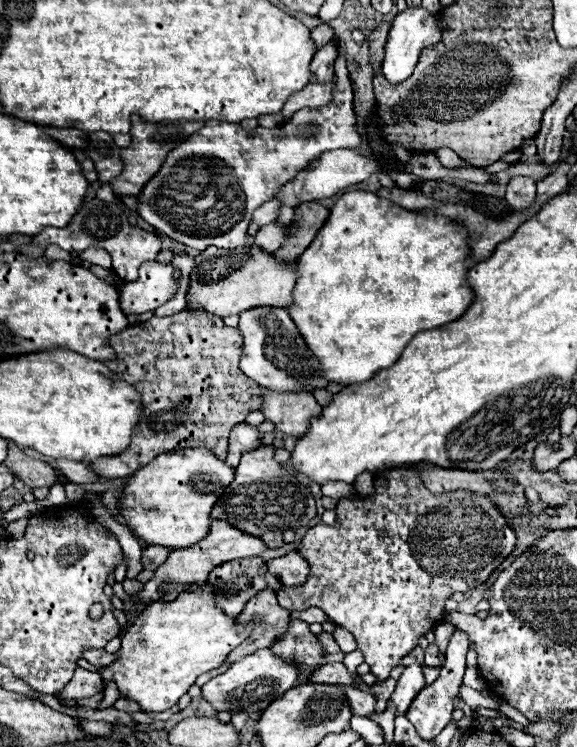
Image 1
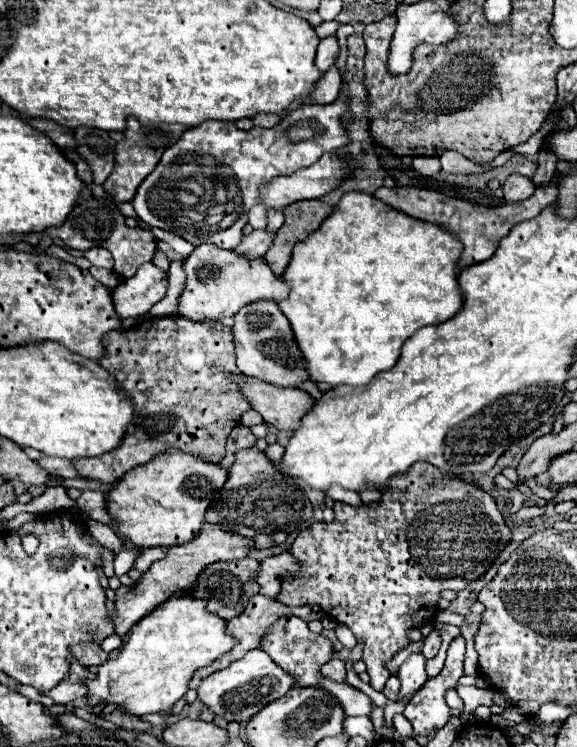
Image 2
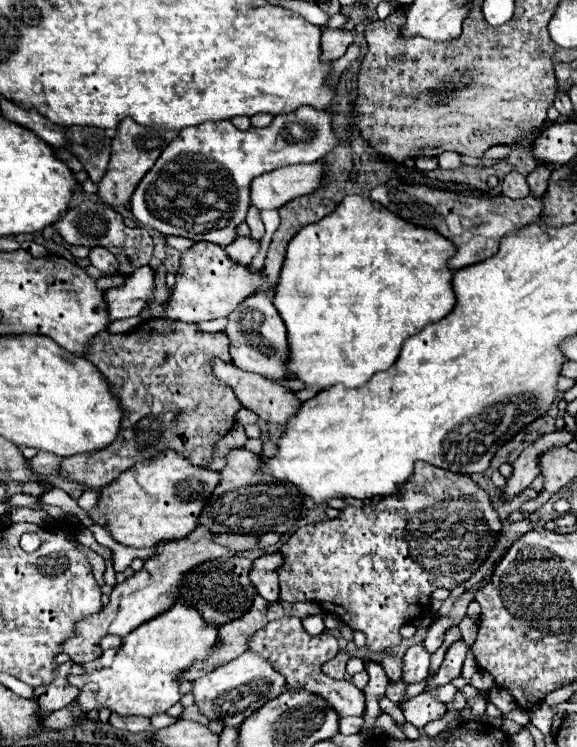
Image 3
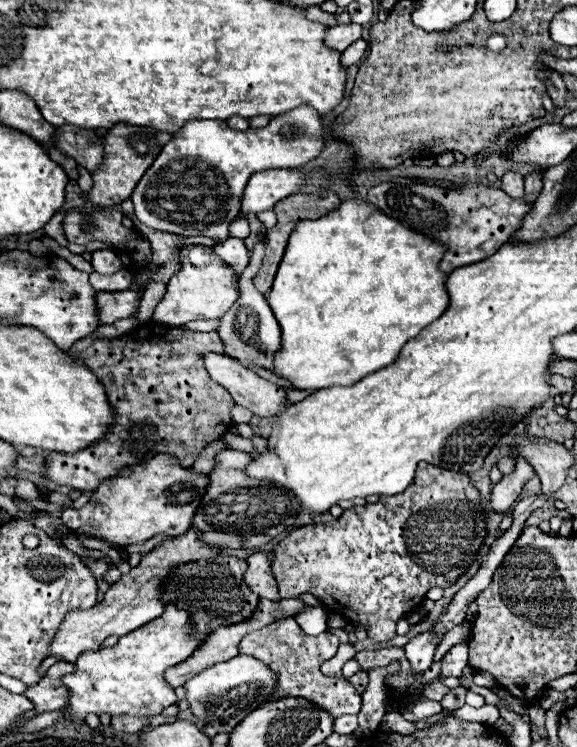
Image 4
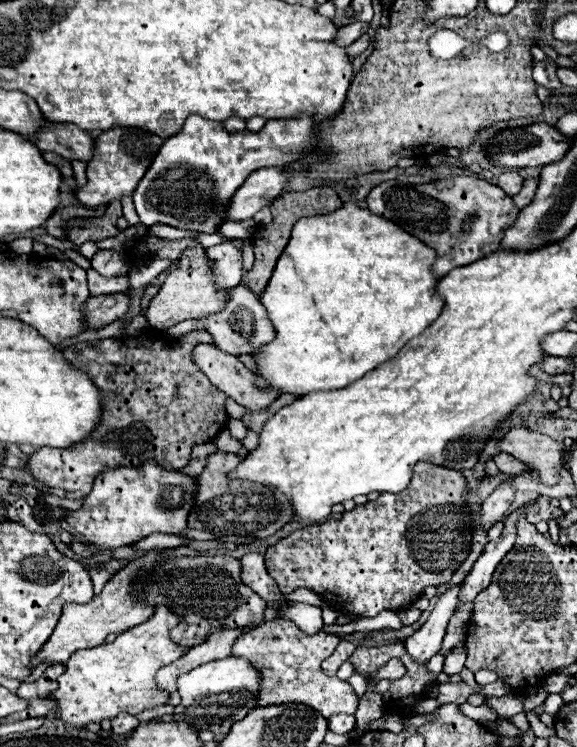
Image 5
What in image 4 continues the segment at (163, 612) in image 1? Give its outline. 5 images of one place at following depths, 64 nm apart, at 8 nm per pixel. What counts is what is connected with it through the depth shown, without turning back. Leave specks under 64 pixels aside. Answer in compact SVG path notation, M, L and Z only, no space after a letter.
M168 604L164 614L142 628L120 636L112 648L100 648L92 654L82 654L74 666L76 672L62 678L70 688L70 702L66 718L84 720L88 714L130 714L130 716L156 716L164 708L178 702L172 686L164 680L164 670L188 660L196 648L200 648L208 636L192 634L192 616Z

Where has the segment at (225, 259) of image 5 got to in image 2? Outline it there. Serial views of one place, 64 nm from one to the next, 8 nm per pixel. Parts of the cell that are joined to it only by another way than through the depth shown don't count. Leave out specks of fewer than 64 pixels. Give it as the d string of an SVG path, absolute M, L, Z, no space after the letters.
M266 228L264 230L254 230L252 234L244 236L242 244L234 250L234 252L240 252L244 258L252 258L252 256L264 256L272 244L274 244L274 238L276 234L268 232Z

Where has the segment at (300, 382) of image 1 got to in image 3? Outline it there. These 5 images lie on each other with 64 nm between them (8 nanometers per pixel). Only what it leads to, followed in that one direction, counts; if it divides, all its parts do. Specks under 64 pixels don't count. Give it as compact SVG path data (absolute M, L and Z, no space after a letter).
M256 294L252 298L248 298L246 302L242 302L230 316L228 316L228 326L224 330L230 338L230 354L232 354L232 362L246 372L254 372L260 374L268 380L286 380L286 378L294 378L292 372L286 370L286 362L288 362L288 336L286 336L286 326L284 320L280 318L278 310L272 304L272 298L268 298L264 294Z

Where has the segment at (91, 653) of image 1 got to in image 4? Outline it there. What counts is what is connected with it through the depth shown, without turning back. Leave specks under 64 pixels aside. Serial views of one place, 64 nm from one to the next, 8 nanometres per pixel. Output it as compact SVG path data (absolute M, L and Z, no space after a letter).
M190 530L184 536L164 540L162 546L154 548L150 554L146 554L140 560L140 566L132 568L130 574L122 576L120 582L114 582L110 586L110 590L106 592L104 600L98 602L98 606L94 606L90 610L70 612L66 616L60 632L56 634L56 640L52 642L52 656L62 656L62 660L66 660L66 662L74 662L78 656L100 649L100 644L104 642L106 636L112 636L112 634L124 636L124 634L144 626L146 622L158 618L166 605L160 600L162 582L174 574L174 568L200 560L200 558L220 556L222 550L208 546L200 536L202 536L200 532Z

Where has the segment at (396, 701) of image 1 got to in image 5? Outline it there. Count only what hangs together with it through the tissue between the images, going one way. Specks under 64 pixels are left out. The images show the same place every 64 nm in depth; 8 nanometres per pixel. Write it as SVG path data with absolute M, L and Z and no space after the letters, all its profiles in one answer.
M460 586L448 590L446 594L440 594L440 602L434 606L426 624L404 642L408 654L418 664L428 664L430 658L438 654L442 646L442 638L446 634L448 620L454 614L454 608L458 604L458 592L460 592Z

